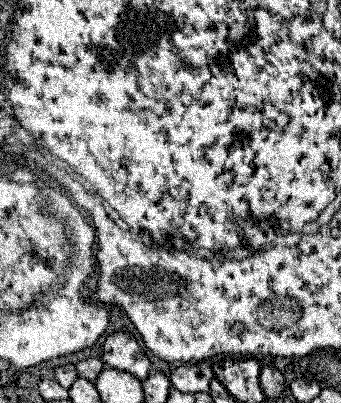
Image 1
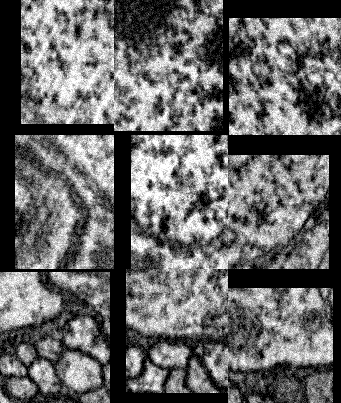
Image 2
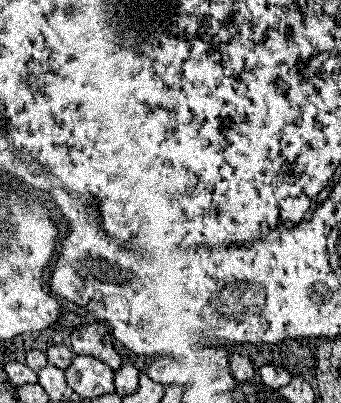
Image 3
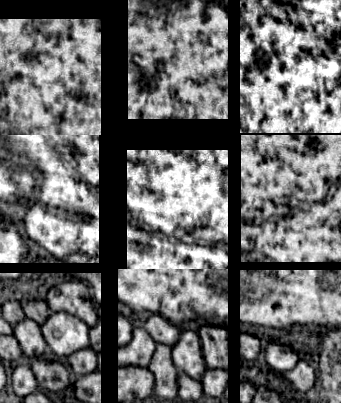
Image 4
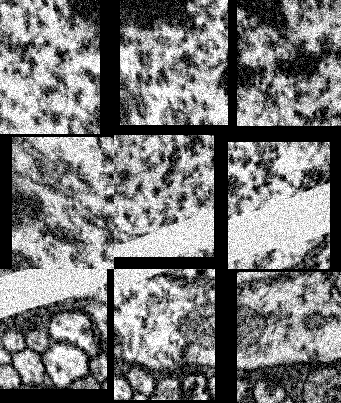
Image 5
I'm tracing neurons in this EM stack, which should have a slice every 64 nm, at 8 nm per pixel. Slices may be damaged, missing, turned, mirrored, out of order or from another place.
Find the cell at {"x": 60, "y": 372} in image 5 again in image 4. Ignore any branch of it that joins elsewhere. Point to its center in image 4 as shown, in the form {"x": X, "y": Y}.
{"x": 65, "y": 334}

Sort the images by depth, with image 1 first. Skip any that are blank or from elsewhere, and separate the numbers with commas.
1, 2, 3, 4, 5

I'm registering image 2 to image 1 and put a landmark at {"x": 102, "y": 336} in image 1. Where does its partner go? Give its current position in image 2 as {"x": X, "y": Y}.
{"x": 67, "y": 319}

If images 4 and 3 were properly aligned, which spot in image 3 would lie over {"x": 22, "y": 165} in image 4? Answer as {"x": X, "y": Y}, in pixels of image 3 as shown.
{"x": 36, "y": 220}

